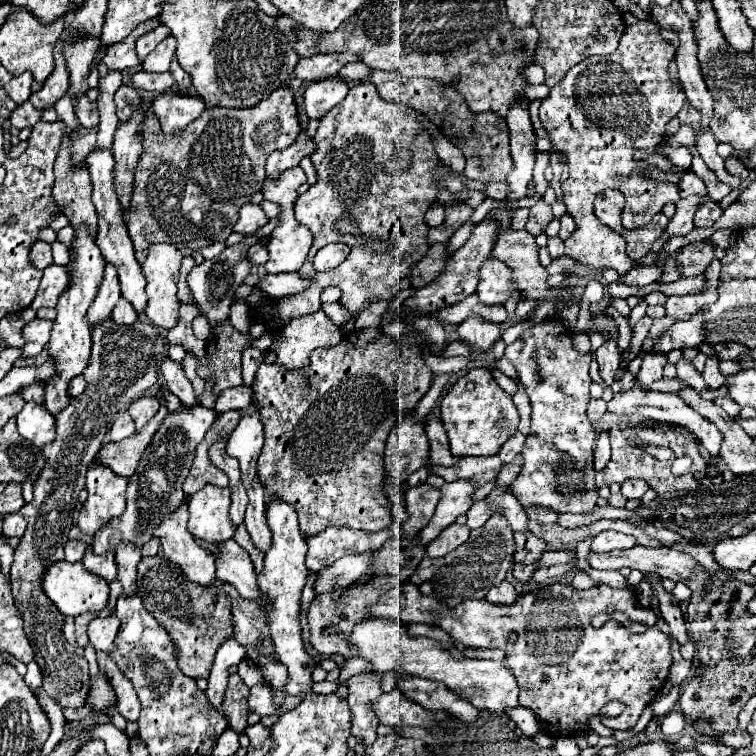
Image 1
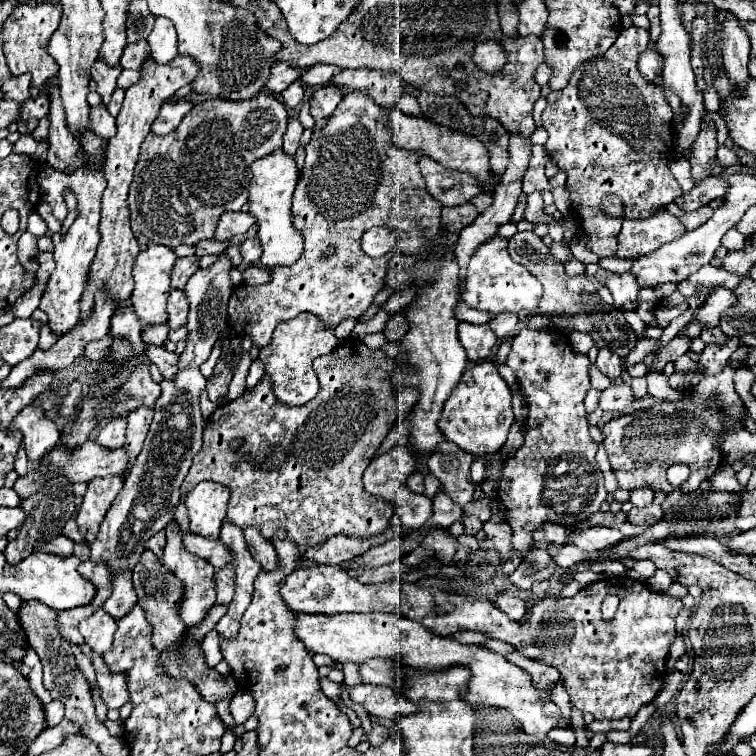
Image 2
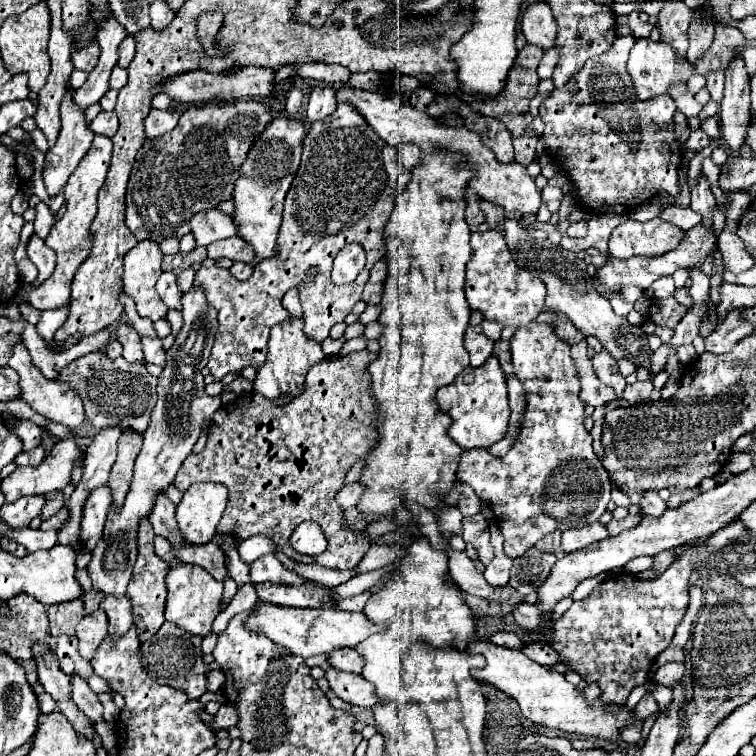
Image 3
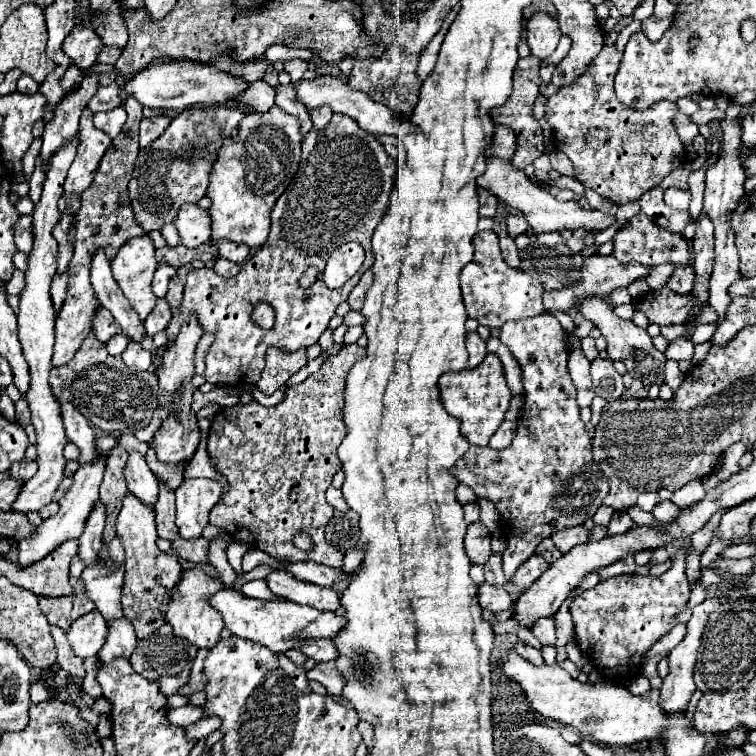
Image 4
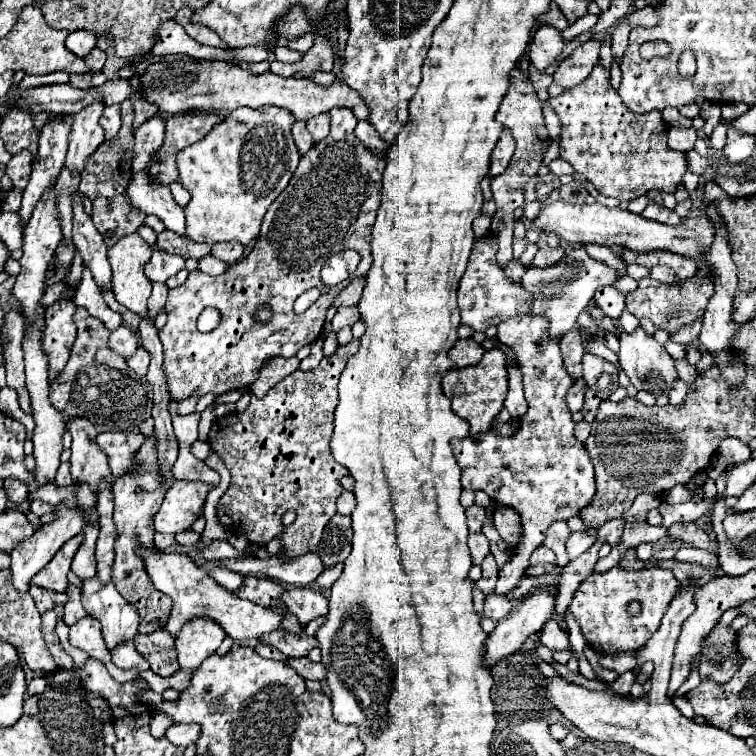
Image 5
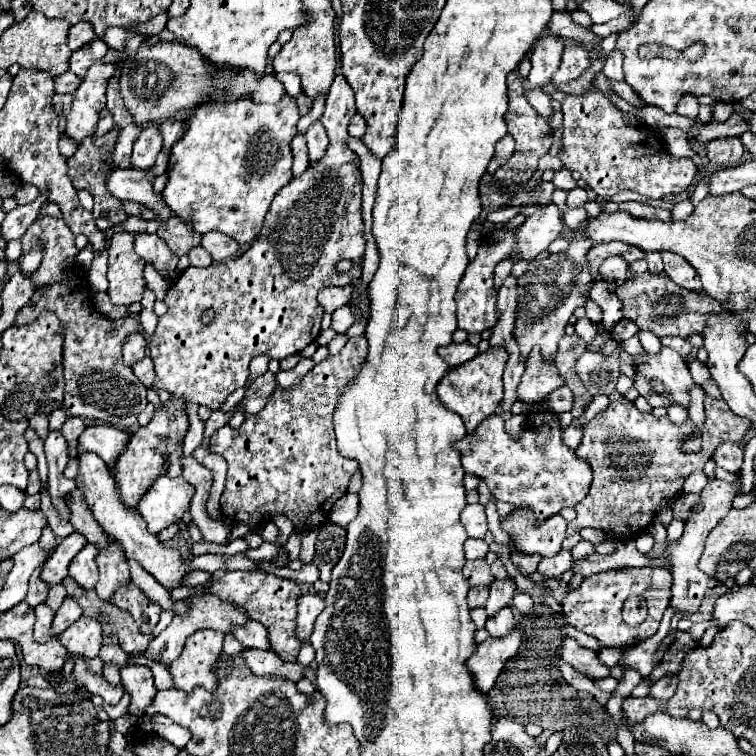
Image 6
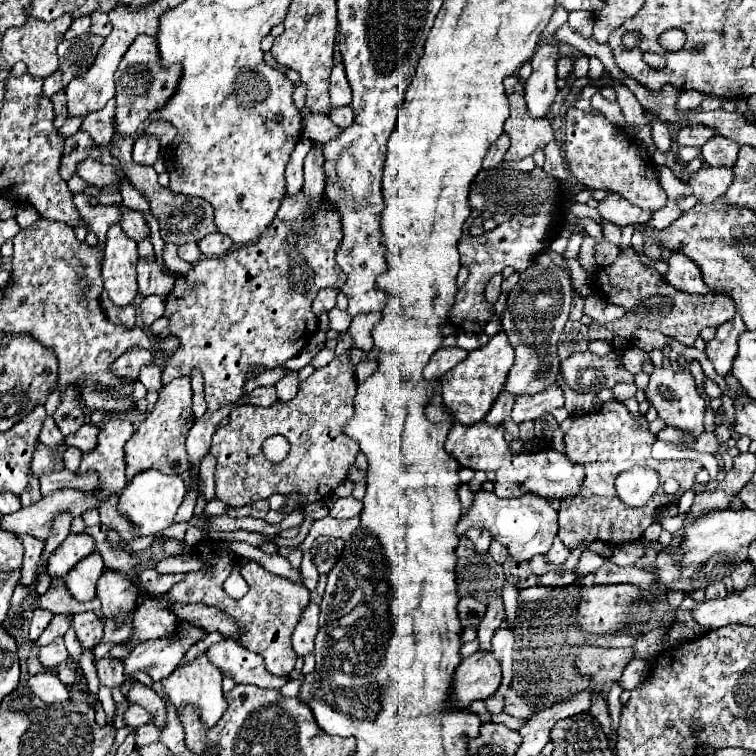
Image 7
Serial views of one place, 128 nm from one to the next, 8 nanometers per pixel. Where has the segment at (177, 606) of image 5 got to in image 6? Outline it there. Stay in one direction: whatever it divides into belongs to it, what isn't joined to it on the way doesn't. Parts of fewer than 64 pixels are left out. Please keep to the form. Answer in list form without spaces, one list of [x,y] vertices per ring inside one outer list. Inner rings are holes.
[[[80,454],[78,456],[80,462],[80,470],[78,470],[78,490],[84,494],[84,500],[88,502],[88,508],[92,510],[92,514],[96,516],[98,524],[102,526],[104,532],[108,532],[114,540],[118,540],[124,546],[124,552],[128,554],[128,558],[136,560],[144,570],[148,570],[162,586],[166,586],[168,590],[178,588],[182,576],[188,572],[186,564],[180,558],[180,552],[174,548],[164,548],[160,544],[160,540],[156,536],[152,536],[146,530],[144,518],[128,508],[122,500],[120,500],[120,490],[116,490],[114,478],[108,472],[106,464],[100,460],[100,456],[96,454]],[[196,592],[196,594],[188,596],[186,600],[190,602],[190,610],[186,614],[174,616],[172,624],[160,636],[150,640],[148,648],[142,654],[142,656],[146,656],[152,662],[162,664],[164,668],[168,668],[176,660],[176,656],[180,656],[180,652],[182,652],[188,636],[192,636],[192,632],[198,632],[202,628],[204,630],[210,628],[210,630],[218,630],[218,632],[230,632],[230,626],[238,626],[238,624],[246,624],[248,622],[248,616],[240,608],[236,608],[232,604],[224,604],[222,600],[218,600],[216,596],[212,596],[208,592]]]

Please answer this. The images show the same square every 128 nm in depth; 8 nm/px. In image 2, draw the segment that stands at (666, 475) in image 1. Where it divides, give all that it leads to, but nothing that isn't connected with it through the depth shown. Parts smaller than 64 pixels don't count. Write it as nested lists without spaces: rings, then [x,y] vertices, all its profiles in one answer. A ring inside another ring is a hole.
[[[726,364],[716,376],[704,376],[694,388],[690,388],[690,396],[682,400],[656,402],[650,410],[624,414],[606,422],[602,428],[604,448],[618,478],[618,486],[628,492],[644,486],[654,492],[672,492],[674,486],[670,486],[664,474],[668,466],[678,462],[690,468],[688,480],[680,486],[682,492],[694,492],[700,482],[710,480],[724,462],[722,442],[730,432],[724,420],[732,420],[736,430],[744,428],[744,418],[748,416],[742,398],[734,388],[736,370],[736,366]]]

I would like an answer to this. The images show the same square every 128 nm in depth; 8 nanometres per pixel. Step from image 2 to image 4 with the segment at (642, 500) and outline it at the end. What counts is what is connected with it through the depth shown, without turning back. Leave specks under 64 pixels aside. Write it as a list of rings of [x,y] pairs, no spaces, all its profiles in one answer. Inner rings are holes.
[[[660,500],[660,502],[654,506],[652,514],[654,514],[662,524],[666,524],[666,522],[672,522],[682,510],[684,510],[684,508],[676,506],[676,504],[670,502],[670,500]]]

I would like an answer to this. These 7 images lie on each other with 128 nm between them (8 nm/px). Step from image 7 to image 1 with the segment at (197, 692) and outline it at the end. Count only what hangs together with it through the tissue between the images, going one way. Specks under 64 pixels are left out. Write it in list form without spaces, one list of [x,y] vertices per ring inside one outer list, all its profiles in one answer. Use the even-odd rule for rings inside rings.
[[[184,504],[172,514],[172,518],[164,520],[154,530],[154,536],[162,540],[164,556],[178,564],[188,580],[194,580],[196,584],[210,588],[216,582],[216,566],[212,560],[214,556],[196,544],[194,536],[186,530],[186,524],[188,510]]]

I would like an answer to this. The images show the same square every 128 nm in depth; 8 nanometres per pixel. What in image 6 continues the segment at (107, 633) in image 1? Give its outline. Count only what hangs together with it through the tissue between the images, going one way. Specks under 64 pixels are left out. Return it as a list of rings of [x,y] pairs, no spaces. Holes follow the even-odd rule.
[[[82,616],[60,636],[60,642],[70,654],[94,658],[102,646],[102,626],[94,618]],[[112,664],[103,665],[103,675],[104,678],[112,685],[121,685],[121,677],[119,668]]]

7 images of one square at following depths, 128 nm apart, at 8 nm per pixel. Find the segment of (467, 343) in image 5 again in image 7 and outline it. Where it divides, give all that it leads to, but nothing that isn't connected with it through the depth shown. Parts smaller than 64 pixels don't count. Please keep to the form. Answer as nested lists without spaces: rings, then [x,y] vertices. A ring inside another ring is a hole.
[[[456,346],[454,348],[438,348],[432,354],[432,358],[426,364],[426,368],[424,368],[424,378],[426,380],[436,380],[436,378],[444,376],[450,368],[454,368],[466,356],[468,356],[468,352],[462,350],[462,348],[456,348]]]

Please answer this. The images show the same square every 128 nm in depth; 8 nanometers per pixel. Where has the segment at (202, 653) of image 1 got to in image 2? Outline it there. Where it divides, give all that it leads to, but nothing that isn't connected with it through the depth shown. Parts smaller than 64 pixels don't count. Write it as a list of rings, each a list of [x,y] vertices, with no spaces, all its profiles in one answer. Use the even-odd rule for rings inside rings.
[[[146,550],[140,558],[140,562],[136,564],[134,572],[132,572],[132,584],[138,592],[138,604],[140,604],[140,608],[144,608],[146,620],[152,624],[152,644],[154,644],[154,648],[164,650],[168,646],[178,646],[180,636],[188,628],[186,624],[180,624],[178,614],[176,614],[178,604],[180,604],[180,596],[182,596],[180,580],[168,568],[164,568],[164,564],[150,550]]]

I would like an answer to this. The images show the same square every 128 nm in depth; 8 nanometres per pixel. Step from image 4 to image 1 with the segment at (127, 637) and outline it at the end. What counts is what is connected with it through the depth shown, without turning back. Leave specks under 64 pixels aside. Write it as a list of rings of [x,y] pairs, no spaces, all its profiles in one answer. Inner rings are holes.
[[[124,542],[116,550],[116,564],[118,564],[118,580],[122,584],[124,596],[136,594],[136,566],[140,562],[140,548]]]

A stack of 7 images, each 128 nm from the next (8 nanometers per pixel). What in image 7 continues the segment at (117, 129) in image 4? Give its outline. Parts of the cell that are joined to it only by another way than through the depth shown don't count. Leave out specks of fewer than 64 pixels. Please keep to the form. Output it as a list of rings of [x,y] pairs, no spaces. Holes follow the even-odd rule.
[[[110,100],[102,110],[84,116],[80,130],[88,132],[96,144],[110,144],[114,136],[114,100]]]

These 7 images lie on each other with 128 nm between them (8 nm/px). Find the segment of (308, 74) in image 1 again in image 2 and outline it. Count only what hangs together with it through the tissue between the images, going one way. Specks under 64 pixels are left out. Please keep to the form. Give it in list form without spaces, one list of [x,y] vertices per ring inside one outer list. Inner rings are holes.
[[[274,64],[272,66],[272,74],[268,76],[268,86],[264,86],[266,92],[274,94],[274,96],[280,96],[280,92],[284,88],[288,88],[294,80],[298,80],[300,76],[300,68],[290,68],[288,64]]]

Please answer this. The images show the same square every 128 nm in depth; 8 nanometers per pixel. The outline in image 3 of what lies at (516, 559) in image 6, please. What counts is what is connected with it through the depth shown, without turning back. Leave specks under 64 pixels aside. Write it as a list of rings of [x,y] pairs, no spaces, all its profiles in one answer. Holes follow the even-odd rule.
[[[556,530],[555,532],[539,540],[535,544],[535,547],[541,552],[552,553],[557,557],[562,557],[565,555],[565,552],[561,548],[561,534],[562,532],[560,530]]]

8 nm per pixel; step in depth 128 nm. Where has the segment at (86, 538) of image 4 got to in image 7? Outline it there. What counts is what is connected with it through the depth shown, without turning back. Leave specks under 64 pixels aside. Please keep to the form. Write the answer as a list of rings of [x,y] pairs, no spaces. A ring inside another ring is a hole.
[[[94,552],[88,558],[80,560],[64,578],[66,588],[78,602],[90,602],[96,598],[96,584],[104,572],[104,560]]]

